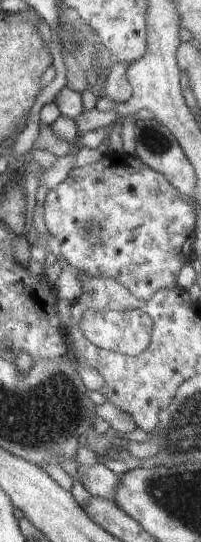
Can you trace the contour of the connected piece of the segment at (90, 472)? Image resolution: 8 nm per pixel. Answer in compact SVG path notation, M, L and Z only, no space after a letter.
M101 462L90 466L79 464L76 471L78 471L75 474L79 477L80 483L82 483L88 492L98 498L105 498L112 501L115 490L120 482L120 474L109 470Z

